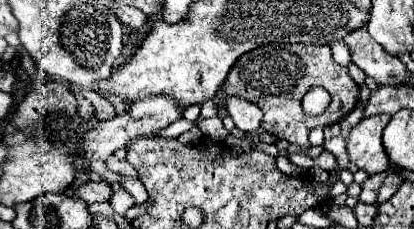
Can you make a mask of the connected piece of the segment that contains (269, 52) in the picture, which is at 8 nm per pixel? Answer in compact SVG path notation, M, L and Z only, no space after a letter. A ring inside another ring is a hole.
M299 43L299 45L261 45L235 61L227 81L223 83L225 95L235 95L253 101L263 111L263 127L267 133L287 139L289 143L307 147L307 135L317 125L333 125L347 117L359 97L359 85L347 73L347 67L333 61L329 45ZM311 87L325 87L331 95L331 105L319 117L309 117L301 109L301 99Z

